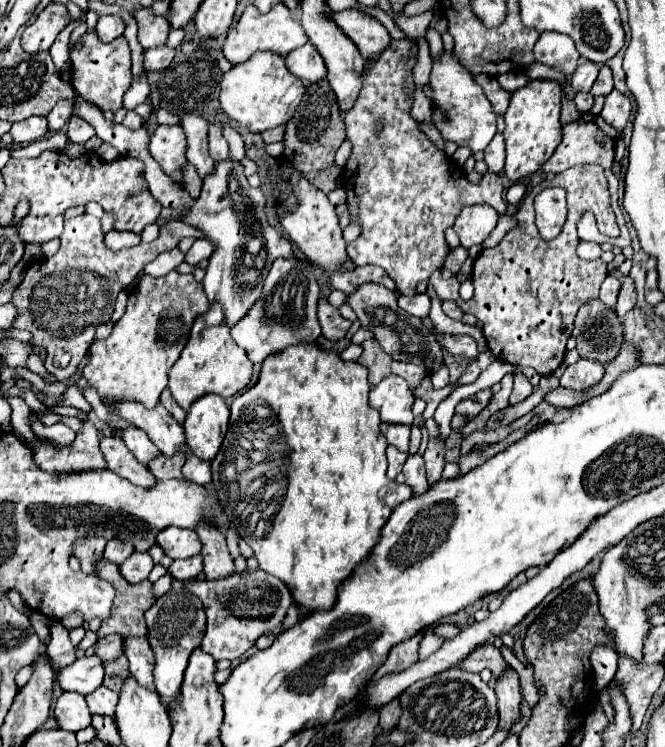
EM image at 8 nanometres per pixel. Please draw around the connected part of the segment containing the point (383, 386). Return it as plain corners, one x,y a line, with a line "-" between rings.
386,376
386,380
370,390
370,406
380,412
382,422
412,424
412,404
414,394
406,380
398,376

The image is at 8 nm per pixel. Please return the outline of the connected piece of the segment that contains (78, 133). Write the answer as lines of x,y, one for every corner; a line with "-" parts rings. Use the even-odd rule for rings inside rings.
72,116
70,122
68,122
68,132
66,132
66,136
68,136
68,142
86,144
86,142
94,136
94,128
92,128
88,122
84,122
82,118

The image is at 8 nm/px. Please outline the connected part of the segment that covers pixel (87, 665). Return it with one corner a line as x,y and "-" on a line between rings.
88,656
74,660
74,664
62,668
58,672
58,684
64,692
78,692
82,696
88,696
98,686
102,686
102,660
98,656

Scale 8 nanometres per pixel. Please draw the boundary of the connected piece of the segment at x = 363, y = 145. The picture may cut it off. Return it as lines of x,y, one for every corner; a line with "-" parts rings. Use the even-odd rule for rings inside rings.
394,40
390,48
380,56
380,60
370,70
364,70
360,96
354,108
344,114
346,138
352,142
352,154
346,164
342,184
348,190
352,220
358,220
364,228
358,240
348,244
348,256
356,266
374,264
384,268
404,296
416,294
416,284
428,280
434,270
442,268
442,262
450,252
444,232
454,224
458,212
464,206
488,204
498,214
506,212
504,186
500,176
486,172
480,184
468,182
462,170
458,170
458,166
454,166
452,160
420,132
416,120
410,116
414,94
412,66
416,64
416,52
418,46
414,46
410,40

